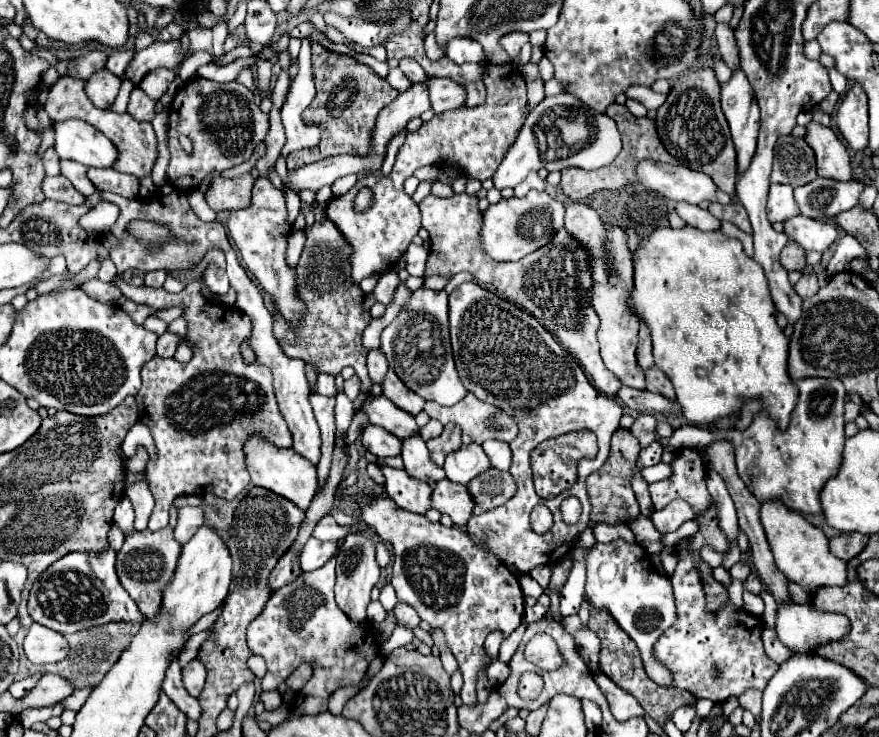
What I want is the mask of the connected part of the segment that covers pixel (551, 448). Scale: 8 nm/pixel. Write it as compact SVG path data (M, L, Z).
M573 433L547 439L531 453L533 481L539 497L549 499L573 487L577 479Z

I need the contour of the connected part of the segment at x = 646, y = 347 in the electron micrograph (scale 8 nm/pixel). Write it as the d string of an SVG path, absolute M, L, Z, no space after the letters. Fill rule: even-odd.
M641 323L641 329L639 329L639 347L637 347L637 363L639 367L643 367L643 371L651 369L655 363L653 363L653 353L651 353L651 337L649 337L649 331L647 327Z

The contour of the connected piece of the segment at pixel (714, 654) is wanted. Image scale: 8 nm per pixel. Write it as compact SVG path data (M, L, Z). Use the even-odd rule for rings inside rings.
M681 539L677 547L681 551L671 583L677 599L679 619L657 639L653 645L653 657L671 673L673 687L685 689L697 699L705 697L717 703L725 701L729 695L743 695L749 687L763 689L779 665L763 651L761 619L749 615L743 609L735 609L731 603L727 603L723 611L707 613L701 579L695 571L695 561L685 551L685 539ZM715 669L719 671L717 679L713 677Z

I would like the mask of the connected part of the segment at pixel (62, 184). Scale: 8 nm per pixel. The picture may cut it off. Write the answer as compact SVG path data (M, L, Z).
M63 175L57 177L45 177L43 179L43 193L49 199L61 201L61 203L71 203L71 205L81 205L85 201L85 197L73 187L73 183L69 179L65 179Z

